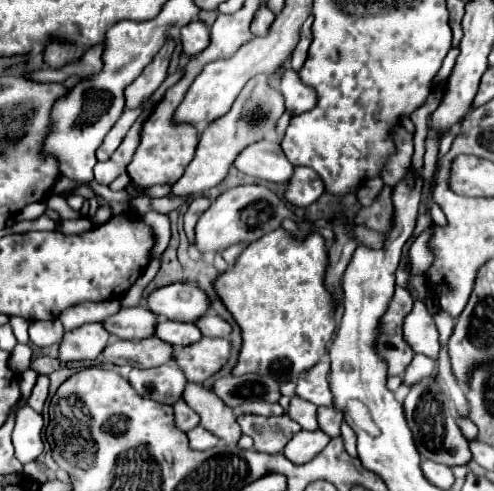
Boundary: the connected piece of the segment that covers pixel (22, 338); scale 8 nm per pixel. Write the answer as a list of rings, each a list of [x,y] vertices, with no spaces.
[[[11,317],[11,327],[13,327],[13,333],[17,337],[19,343],[29,343],[29,335],[27,335],[27,327],[29,323],[25,319],[19,319],[19,317]]]

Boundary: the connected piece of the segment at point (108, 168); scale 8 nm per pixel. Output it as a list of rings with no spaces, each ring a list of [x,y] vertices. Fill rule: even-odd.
[[[151,109],[145,111],[145,113],[141,115],[141,119],[129,129],[129,133],[125,135],[123,143],[121,143],[119,149],[111,155],[109,161],[95,165],[95,179],[97,179],[97,183],[109,185],[115,177],[119,177],[121,173],[125,173],[125,167],[129,165],[129,161],[131,161],[131,157],[133,157],[133,153],[135,153],[135,149],[137,149],[137,145],[139,145],[141,125],[143,125],[143,121],[149,117],[149,113],[151,113]]]

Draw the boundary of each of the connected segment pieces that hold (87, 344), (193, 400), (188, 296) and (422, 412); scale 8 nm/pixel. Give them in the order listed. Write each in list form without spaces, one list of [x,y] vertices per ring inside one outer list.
[[[89,323],[79,329],[67,331],[59,343],[59,361],[83,361],[95,359],[111,341],[111,335],[103,329],[103,323]]]
[[[187,383],[183,399],[201,417],[199,423],[201,427],[209,429],[215,437],[219,437],[227,445],[237,445],[243,433],[237,425],[235,413],[211,389],[197,383]]]
[[[173,283],[155,289],[147,297],[147,307],[151,309],[151,313],[159,313],[159,317],[163,319],[195,321],[207,311],[209,299],[195,285]]]
[[[431,379],[429,383],[413,385],[409,389],[409,395],[405,397],[403,409],[405,409],[407,425],[413,431],[415,445],[423,459],[431,459],[435,463],[443,463],[449,467],[467,465],[473,459],[473,455],[469,451],[469,441],[461,435],[461,429],[455,423],[453,401],[451,401],[449,393],[443,391],[435,379]]]

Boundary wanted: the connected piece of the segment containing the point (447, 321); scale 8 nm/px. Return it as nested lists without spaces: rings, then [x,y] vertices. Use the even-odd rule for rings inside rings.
[[[440,311],[438,316],[434,316],[434,321],[439,332],[441,346],[446,346],[454,329],[454,320],[447,312]]]

